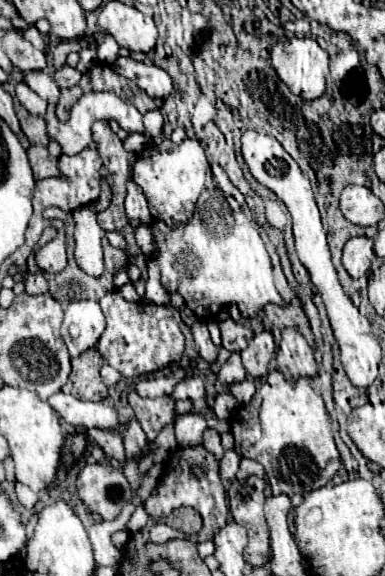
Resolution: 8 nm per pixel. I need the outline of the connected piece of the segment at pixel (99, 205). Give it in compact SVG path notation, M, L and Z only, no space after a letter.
M102 179L102 193L96 201L92 201L88 207L94 211L94 213L100 213L104 211L108 205L110 205L110 199L112 199L112 193L110 193L110 187L108 187L108 181Z

